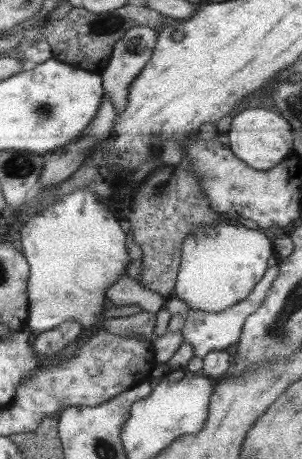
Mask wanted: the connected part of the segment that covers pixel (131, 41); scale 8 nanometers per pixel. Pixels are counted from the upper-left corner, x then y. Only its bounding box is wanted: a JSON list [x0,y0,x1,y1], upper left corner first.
[100,26,157,115]

